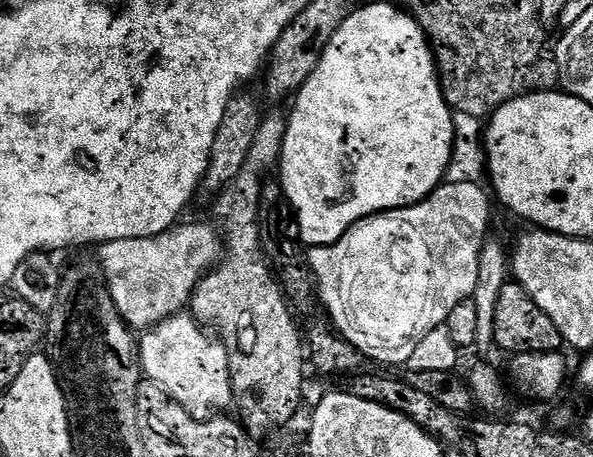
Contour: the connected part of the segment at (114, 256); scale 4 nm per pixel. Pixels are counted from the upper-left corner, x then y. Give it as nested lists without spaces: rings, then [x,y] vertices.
[[[189,222],[186,226],[181,225],[182,224],[174,225],[173,229],[165,230],[163,233],[155,235],[154,238],[132,238],[131,240],[111,240],[110,242],[100,243],[99,250],[101,250],[101,255],[99,255],[99,261],[103,268],[103,272],[105,273],[105,279],[109,285],[111,296],[115,300],[115,308],[119,308],[121,318],[126,326],[132,328],[134,331],[148,332],[152,330],[153,327],[158,326],[160,322],[165,322],[167,319],[176,316],[176,314],[182,313],[182,311],[192,303],[193,293],[198,284],[201,283],[201,279],[222,261],[223,238],[216,229],[213,231],[211,227],[204,226],[201,222]]]

